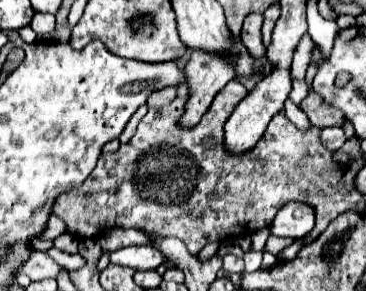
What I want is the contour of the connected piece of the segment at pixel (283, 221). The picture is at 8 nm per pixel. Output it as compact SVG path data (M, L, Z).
M287 203L279 209L271 223L271 235L277 237L303 237L315 227L315 213L313 207L307 203Z

